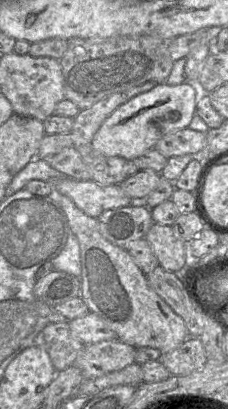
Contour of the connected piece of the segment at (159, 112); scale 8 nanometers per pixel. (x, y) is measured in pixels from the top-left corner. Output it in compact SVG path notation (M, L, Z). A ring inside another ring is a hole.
M185 81L179 85L158 83L148 92L136 95L120 105L101 125L92 140L95 151L108 157L136 159L153 149L169 133L188 128L196 114L196 84Z

